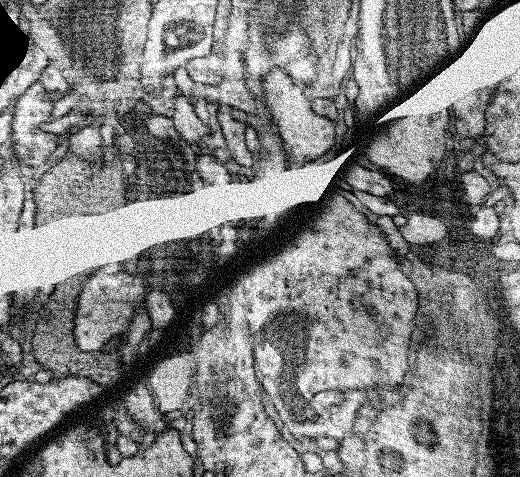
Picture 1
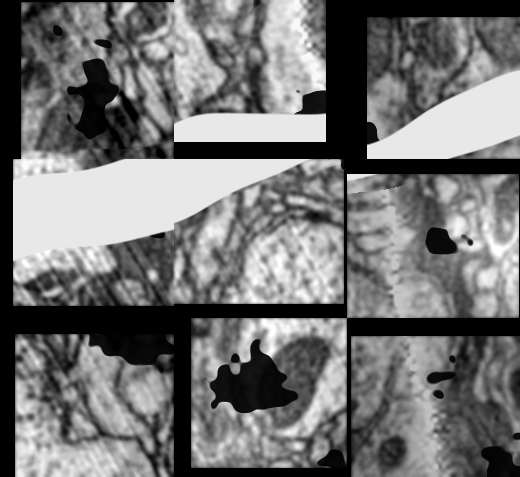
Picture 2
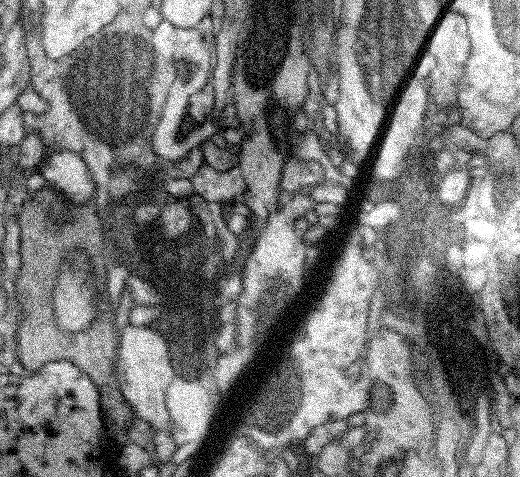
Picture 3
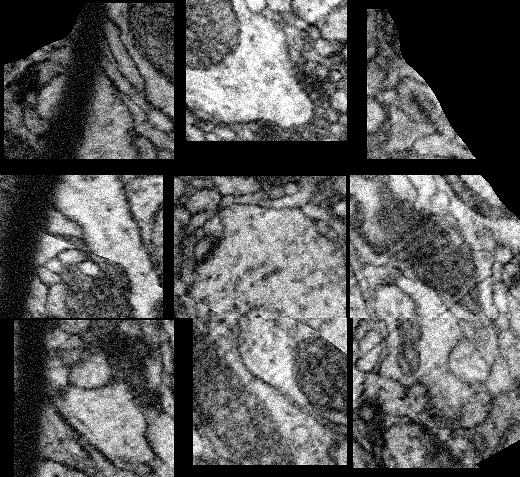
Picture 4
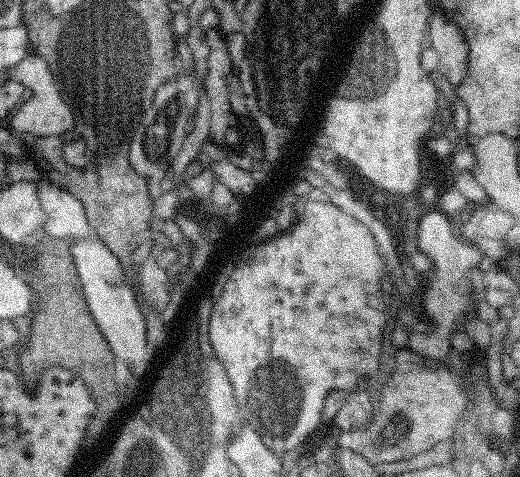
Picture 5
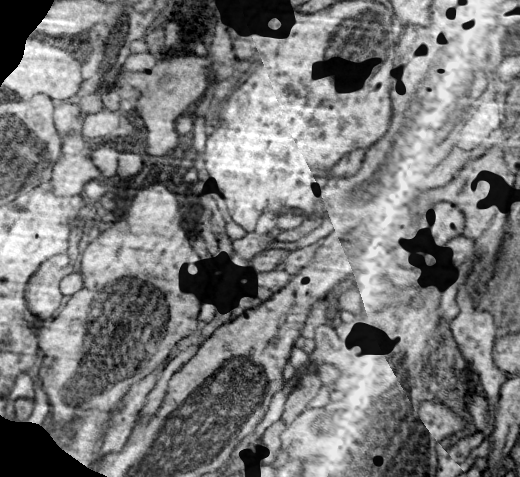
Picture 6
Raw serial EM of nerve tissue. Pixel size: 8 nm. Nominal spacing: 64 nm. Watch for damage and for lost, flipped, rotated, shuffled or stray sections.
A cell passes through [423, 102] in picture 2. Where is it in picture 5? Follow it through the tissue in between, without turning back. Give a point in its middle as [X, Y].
[449, 39]

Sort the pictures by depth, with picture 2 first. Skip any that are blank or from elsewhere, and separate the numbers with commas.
2, 1, 3, 4, 6, 5

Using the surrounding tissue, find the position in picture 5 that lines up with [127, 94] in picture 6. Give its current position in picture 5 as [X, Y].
[492, 264]

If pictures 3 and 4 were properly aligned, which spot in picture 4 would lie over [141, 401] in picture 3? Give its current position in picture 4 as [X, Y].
[129, 459]

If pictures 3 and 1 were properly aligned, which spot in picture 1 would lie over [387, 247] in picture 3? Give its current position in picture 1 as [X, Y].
[425, 264]

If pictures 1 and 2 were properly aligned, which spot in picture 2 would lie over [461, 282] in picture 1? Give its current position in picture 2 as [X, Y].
[427, 281]

